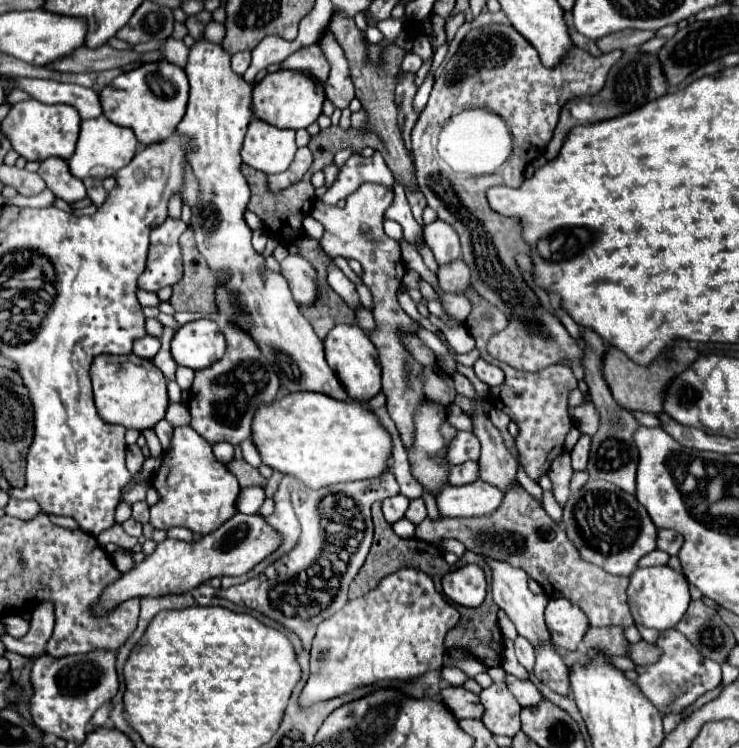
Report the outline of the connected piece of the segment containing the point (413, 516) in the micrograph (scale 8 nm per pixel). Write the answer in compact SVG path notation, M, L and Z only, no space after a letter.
M423 497L411 499L411 503L409 503L409 509L407 509L405 517L407 517L409 521L413 521L415 525L417 525L417 523L421 523L421 521L427 517L427 507L425 507L425 501L423 501Z

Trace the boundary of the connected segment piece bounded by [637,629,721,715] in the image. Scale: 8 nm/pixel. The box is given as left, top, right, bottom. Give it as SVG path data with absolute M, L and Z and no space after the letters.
M677 629L663 631L657 645L663 649L663 657L653 665L637 667L637 673L639 673L637 685L653 701L653 705L659 709L661 715L681 711L683 707L691 705L697 697L701 697L705 691L715 689L721 683L719 663L699 655L699 651L691 645L691 641L679 635Z

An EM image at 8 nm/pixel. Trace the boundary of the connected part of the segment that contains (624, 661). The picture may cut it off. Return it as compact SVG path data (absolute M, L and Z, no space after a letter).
M615 656L611 659L613 665L617 667L617 669L621 669L623 671L625 677L631 681L635 681L637 678L637 673L635 671L635 665L628 657L620 657Z

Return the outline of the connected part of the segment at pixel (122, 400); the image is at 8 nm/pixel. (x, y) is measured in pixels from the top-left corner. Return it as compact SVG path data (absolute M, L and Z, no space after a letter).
M103 353L95 357L91 363L91 381L95 393L95 405L99 415L107 423L119 423L123 427L133 429L149 429L155 427L157 421L165 417L165 409L169 405L167 399L167 381L163 373L153 365L153 361L131 355L109 355Z

